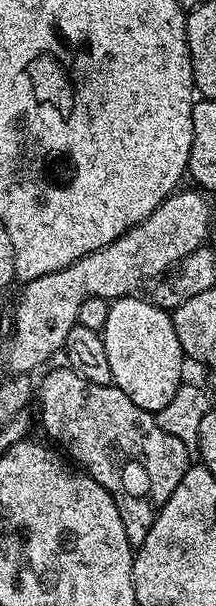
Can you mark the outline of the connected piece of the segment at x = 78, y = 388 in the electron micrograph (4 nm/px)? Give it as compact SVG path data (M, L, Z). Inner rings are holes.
M67 367L52 369L38 381L38 405L39 401L40 421L45 431L79 468L106 487L114 499L118 515L122 515L122 527L126 527L126 539L133 547L146 543L146 535L150 535L150 527L154 527L166 499L174 495L174 487L182 483L182 475L190 467L190 454L182 440L164 431L153 414L138 407L116 384L90 383L90 379L82 379L82 375Z

